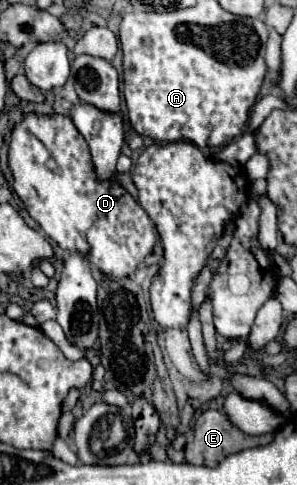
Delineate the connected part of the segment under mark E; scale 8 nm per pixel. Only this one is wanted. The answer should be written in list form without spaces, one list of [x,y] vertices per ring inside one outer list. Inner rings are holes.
[[[207,409],[203,411],[197,421],[195,421],[195,427],[193,427],[193,441],[189,445],[185,445],[185,457],[187,457],[187,463],[191,465],[205,465],[205,467],[217,467],[227,455],[233,455],[233,453],[239,453],[243,449],[251,449],[251,447],[261,447],[261,445],[269,445],[273,439],[273,435],[247,435],[243,433],[241,429],[237,429],[229,417],[223,413],[223,411],[213,411],[213,409]]]

